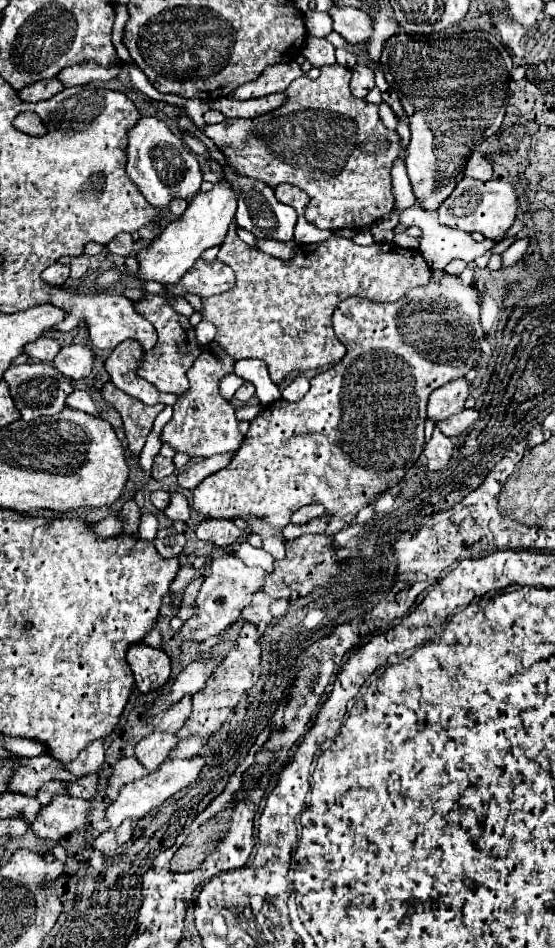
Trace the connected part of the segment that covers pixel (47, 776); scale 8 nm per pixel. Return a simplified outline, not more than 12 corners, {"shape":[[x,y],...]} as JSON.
{"shape":[[18,758],[14,792],[36,796],[44,782],[74,782],[54,758]]}

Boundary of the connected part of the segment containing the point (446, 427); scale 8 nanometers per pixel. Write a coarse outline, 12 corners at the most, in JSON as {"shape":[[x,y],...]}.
{"shape":[[462,410],[438,424],[444,436],[464,434],[472,428],[480,412]]}

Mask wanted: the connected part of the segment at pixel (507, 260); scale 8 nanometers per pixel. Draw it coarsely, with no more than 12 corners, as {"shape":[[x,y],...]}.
{"shape":[[518,238],[502,252],[504,266],[524,256],[530,238]]}

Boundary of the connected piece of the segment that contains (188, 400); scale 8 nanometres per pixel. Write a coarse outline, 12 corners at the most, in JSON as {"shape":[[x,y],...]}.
{"shape":[[216,342],[188,370],[162,442],[196,458],[244,436],[220,380],[234,358]]}

